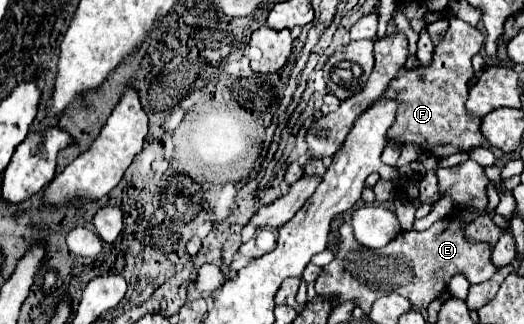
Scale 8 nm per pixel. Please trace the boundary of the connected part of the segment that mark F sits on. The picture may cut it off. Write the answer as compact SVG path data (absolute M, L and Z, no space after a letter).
M451 19L445 37L433 51L431 63L427 67L419 65L415 69L403 71L387 85L383 97L397 101L397 117L391 125L391 131L387 131L387 139L413 143L421 147L425 153L433 153L439 159L453 155L457 151L471 151L475 147L491 149L497 159L503 157L501 151L495 151L495 147L491 147L483 139L483 133L479 131L481 117L471 115L465 107L469 91L467 81L473 77L471 57L479 53L483 41L485 35L479 29L467 25L461 19Z

